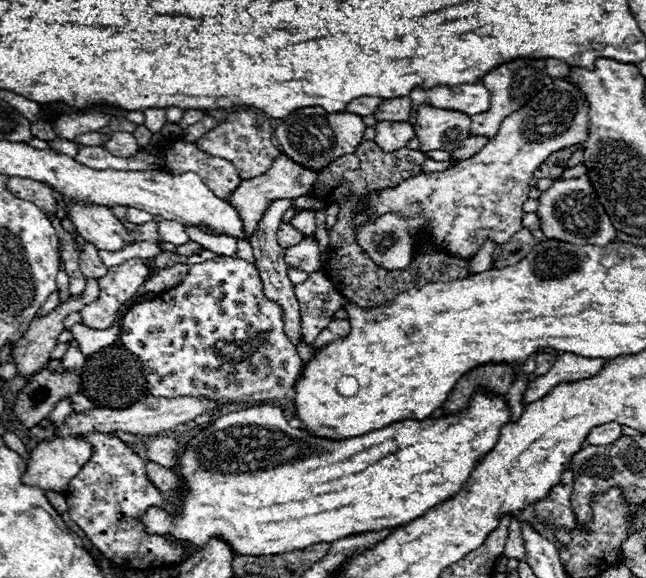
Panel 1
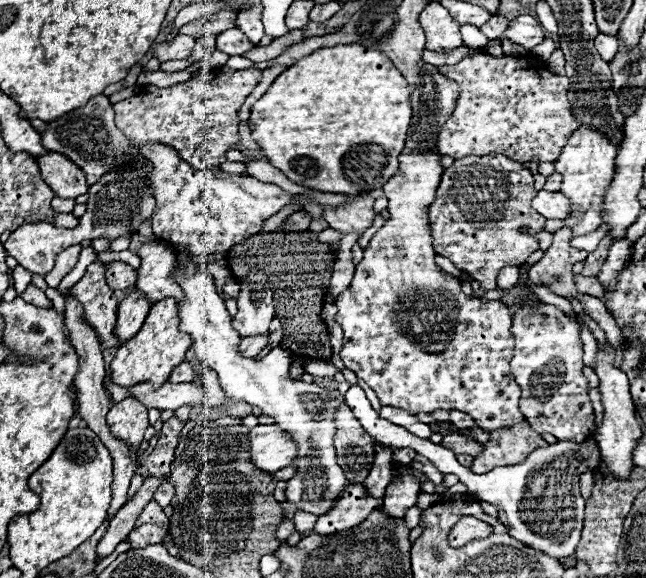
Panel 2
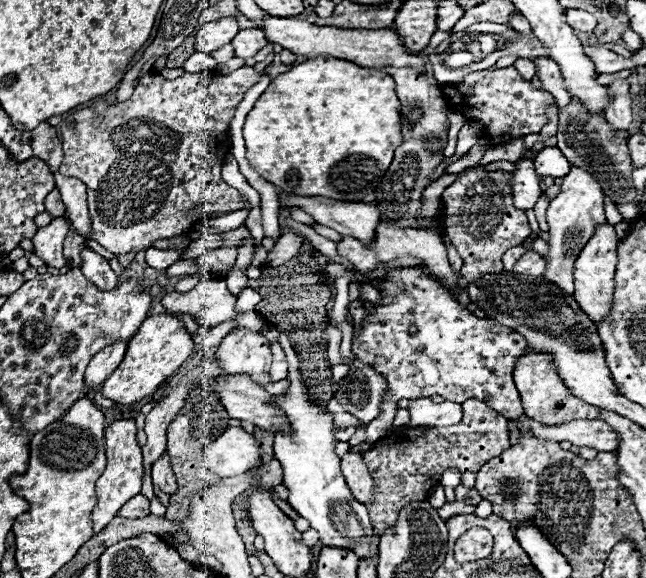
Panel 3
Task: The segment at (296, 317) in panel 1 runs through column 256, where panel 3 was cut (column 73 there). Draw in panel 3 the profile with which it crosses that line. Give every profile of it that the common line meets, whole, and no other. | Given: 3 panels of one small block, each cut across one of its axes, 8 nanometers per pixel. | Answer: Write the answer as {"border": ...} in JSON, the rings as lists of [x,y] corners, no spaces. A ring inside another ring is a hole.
{"border":[[[64,214],[62,216],[70,226],[68,226],[68,234],[66,234],[66,240],[64,240],[64,260],[68,260],[70,262],[70,268],[74,268],[74,266],[82,266],[82,258],[80,258],[80,254],[82,254],[82,250],[88,246],[86,244],[86,238],[80,238],[80,234],[72,228],[72,222],[70,222],[70,218],[68,218],[68,214]]]}

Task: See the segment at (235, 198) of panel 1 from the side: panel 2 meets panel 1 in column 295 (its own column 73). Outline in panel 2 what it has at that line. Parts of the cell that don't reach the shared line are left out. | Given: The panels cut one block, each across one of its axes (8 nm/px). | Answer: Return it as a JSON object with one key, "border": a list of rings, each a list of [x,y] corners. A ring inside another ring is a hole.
{"border":[[[44,154],[38,158],[40,174],[44,182],[54,190],[60,198],[76,198],[88,192],[86,178],[70,158],[62,158],[62,154]]]}

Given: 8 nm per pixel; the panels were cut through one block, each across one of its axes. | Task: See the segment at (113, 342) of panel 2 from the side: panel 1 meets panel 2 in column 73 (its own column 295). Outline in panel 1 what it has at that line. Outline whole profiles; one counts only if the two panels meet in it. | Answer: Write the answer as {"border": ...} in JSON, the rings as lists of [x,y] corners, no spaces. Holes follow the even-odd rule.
{"border":[[[320,272],[308,276],[306,282],[294,286],[300,316],[302,316],[302,336],[308,344],[326,328],[328,322],[334,320],[334,312],[344,306],[342,294],[336,286]]]}

